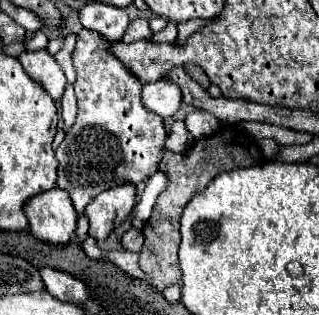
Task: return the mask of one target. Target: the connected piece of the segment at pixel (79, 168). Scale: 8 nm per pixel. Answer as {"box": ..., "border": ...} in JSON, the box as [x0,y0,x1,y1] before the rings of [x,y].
{"box":[55,28,167,214],"border":[[[83,28],[73,50],[79,114],[55,156],[59,160],[57,186],[69,192],[79,214],[101,192],[123,182],[139,184],[153,176],[159,170],[167,140],[163,118],[141,104],[141,80],[109,52],[111,46],[113,42],[103,34]]]}

